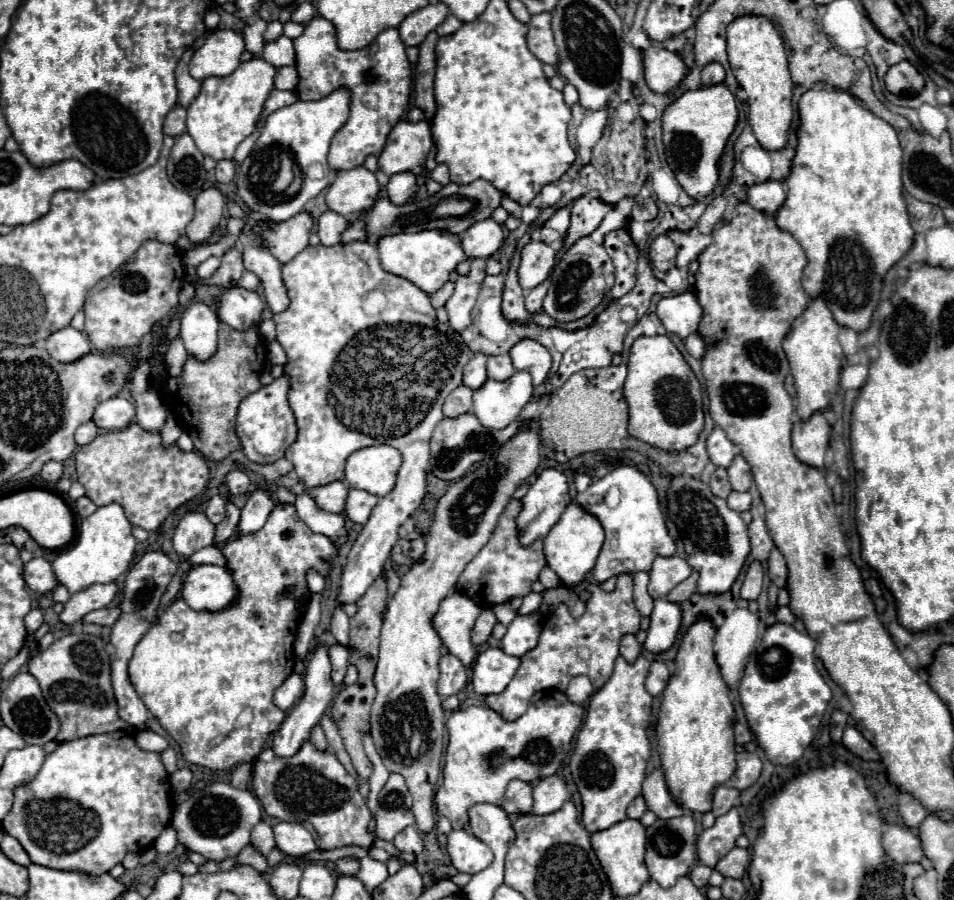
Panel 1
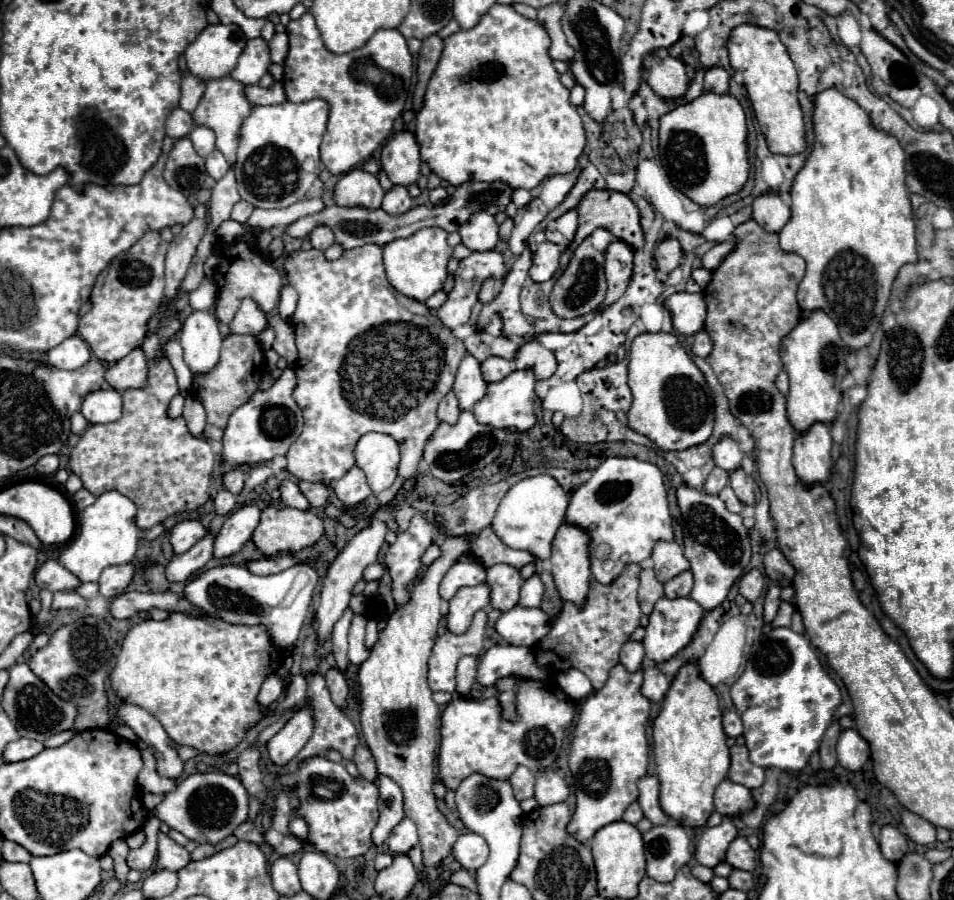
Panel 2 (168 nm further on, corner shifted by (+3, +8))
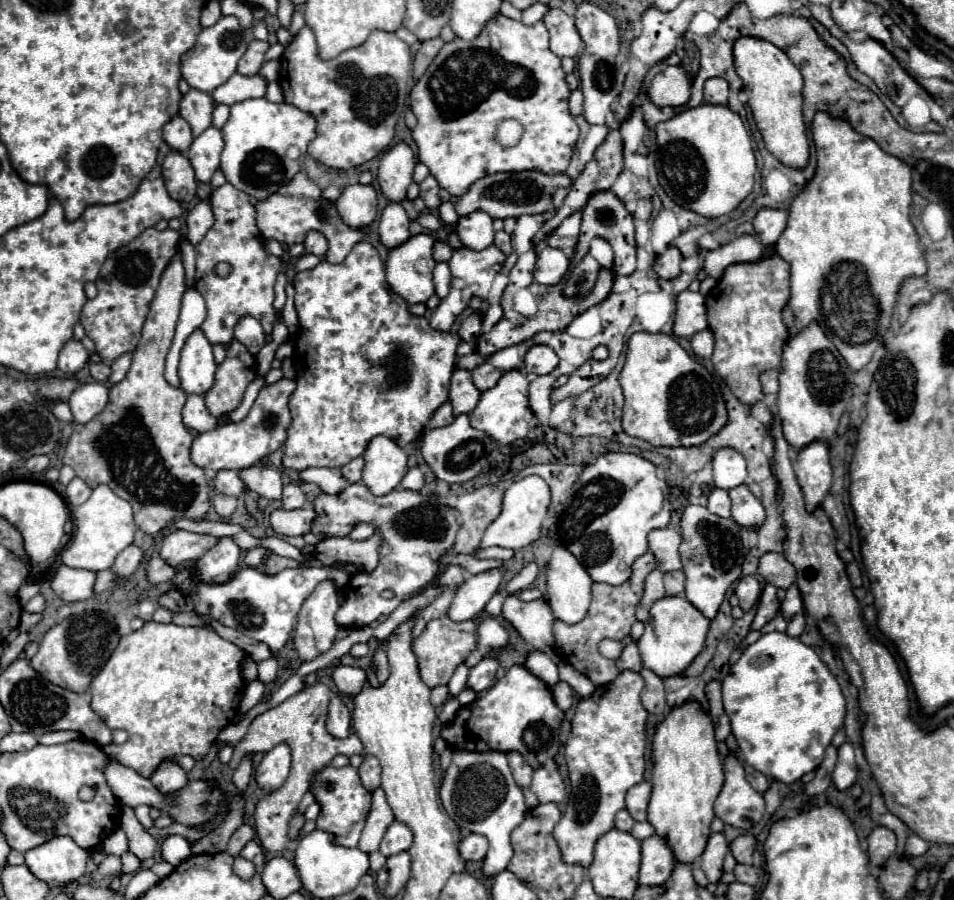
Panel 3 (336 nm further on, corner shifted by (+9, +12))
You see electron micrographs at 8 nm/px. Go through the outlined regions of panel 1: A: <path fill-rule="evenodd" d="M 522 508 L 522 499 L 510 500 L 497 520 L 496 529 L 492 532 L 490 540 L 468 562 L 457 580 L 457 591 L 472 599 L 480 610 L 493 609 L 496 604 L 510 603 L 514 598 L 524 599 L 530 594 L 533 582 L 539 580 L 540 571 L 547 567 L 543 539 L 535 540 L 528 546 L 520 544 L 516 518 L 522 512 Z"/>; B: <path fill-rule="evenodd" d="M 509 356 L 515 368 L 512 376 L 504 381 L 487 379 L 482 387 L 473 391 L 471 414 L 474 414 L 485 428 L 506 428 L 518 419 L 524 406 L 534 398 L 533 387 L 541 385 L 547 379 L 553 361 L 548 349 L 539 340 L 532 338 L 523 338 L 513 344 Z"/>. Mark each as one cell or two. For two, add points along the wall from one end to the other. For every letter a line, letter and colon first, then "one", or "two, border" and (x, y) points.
A: one
B: two, border (515, 371), (524, 370), (530, 376), (533, 386)

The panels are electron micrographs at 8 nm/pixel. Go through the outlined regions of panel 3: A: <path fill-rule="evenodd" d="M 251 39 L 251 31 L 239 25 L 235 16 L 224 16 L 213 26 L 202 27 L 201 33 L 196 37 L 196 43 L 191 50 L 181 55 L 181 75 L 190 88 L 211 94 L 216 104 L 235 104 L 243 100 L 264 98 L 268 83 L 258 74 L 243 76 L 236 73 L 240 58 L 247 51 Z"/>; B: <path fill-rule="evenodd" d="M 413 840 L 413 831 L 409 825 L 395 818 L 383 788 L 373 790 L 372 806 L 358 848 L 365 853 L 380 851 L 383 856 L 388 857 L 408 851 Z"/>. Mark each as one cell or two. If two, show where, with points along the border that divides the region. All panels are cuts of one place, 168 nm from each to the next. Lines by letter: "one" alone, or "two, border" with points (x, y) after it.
A: two, border (235, 73), (221, 83), (211, 94)
B: two, border (395, 818), (384, 831), (378, 850)

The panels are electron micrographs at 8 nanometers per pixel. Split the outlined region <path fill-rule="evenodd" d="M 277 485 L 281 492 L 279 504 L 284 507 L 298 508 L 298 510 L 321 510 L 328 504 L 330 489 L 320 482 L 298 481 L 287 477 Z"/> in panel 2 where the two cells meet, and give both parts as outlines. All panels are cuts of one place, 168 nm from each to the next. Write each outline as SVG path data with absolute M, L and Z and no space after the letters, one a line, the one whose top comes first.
M287 477L289 480L283 480L277 485L278 492L281 492L279 504L284 507L298 508L298 510L310 510L309 502L299 489L298 480Z
M298 481L299 489L309 502L310 509L321 510L328 504L330 489L320 482Z

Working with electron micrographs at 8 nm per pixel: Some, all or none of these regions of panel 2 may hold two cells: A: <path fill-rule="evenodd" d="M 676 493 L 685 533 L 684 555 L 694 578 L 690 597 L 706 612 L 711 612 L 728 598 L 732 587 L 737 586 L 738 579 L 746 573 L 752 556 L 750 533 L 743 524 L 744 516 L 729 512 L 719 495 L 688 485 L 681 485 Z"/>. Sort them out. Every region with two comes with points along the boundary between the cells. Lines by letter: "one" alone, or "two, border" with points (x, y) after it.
A: one

